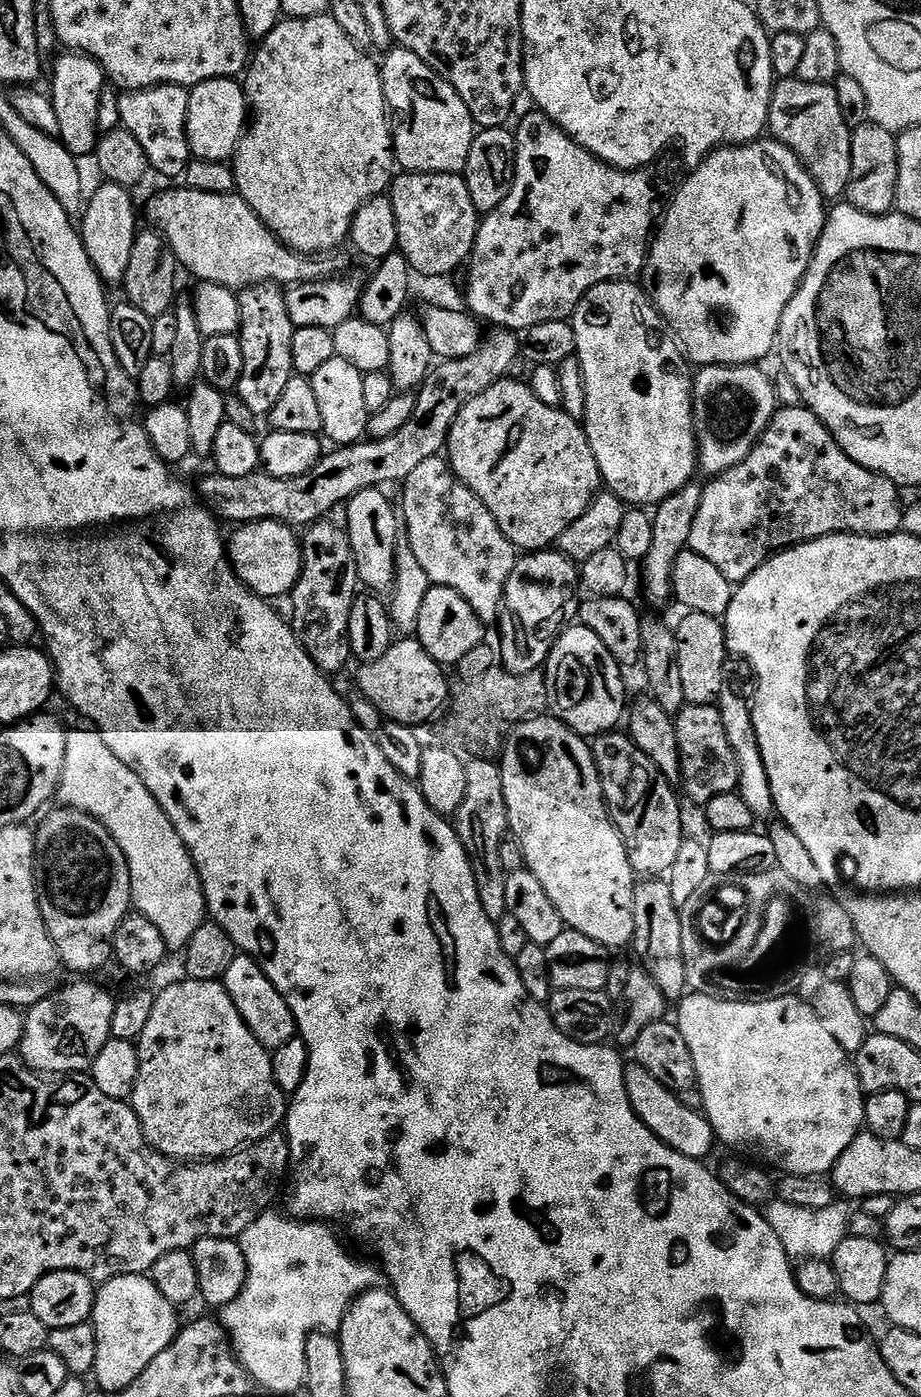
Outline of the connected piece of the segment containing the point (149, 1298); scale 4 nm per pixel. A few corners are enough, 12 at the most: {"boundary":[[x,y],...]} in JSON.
{"boundary":[[149,1276],[94,1295],[96,1360],[125,1362],[180,1329]]}

